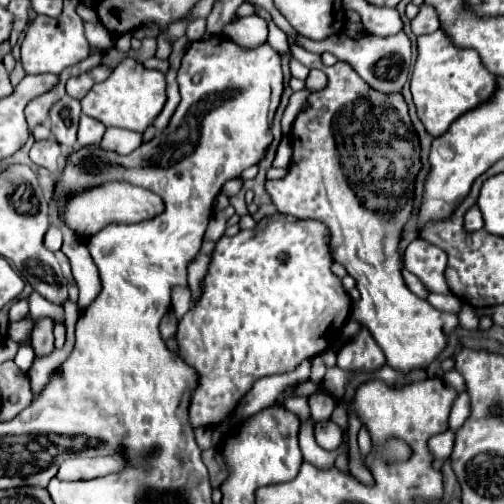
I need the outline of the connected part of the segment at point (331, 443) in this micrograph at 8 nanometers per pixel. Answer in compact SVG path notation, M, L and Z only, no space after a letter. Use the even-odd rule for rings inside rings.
M317 422L315 440L323 450L337 450L343 440L342 429L333 422Z

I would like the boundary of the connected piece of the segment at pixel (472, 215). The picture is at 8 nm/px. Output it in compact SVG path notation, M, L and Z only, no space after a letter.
M473 206L473 208L469 208L467 214L465 214L465 230L475 232L475 230L481 230L481 228L483 228L481 210L479 210L479 206Z

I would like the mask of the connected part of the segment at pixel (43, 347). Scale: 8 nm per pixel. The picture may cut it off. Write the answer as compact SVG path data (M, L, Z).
M39 320L33 326L33 334L31 334L31 346L35 348L35 352L41 352L43 356L49 356L53 352L53 320Z

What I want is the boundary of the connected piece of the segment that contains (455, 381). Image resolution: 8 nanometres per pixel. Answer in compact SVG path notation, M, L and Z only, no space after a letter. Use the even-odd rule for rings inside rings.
M451 370L451 372L445 372L445 376L443 376L457 392L465 392L465 380L463 380L463 376L457 372L457 370Z

